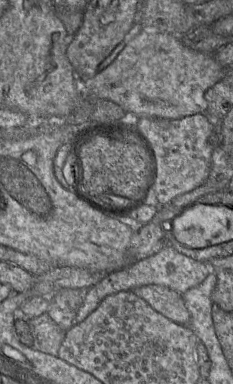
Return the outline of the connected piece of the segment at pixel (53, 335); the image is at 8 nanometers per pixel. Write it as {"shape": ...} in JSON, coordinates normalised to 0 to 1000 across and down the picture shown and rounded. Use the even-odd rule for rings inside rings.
{"shape":[[[197,815],[120,836],[142,875],[142,909],[245,930],[279,862]]]}

